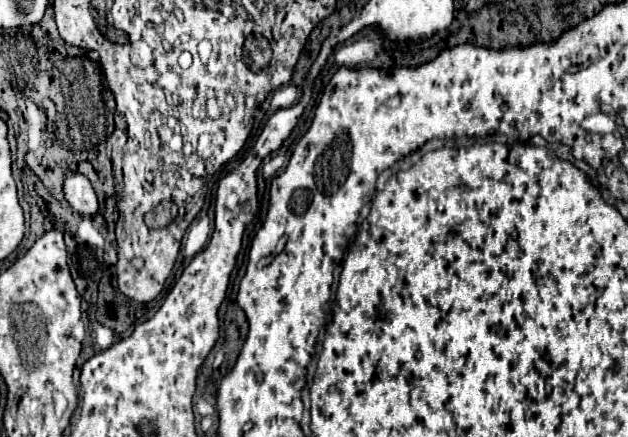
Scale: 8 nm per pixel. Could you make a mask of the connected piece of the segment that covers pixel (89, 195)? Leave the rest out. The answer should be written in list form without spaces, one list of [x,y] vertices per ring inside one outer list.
[[[67,173],[63,179],[63,195],[69,205],[81,215],[95,215],[97,213],[97,195],[89,179],[81,173]]]

